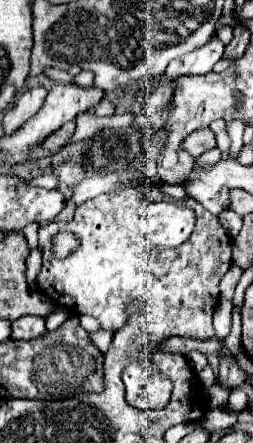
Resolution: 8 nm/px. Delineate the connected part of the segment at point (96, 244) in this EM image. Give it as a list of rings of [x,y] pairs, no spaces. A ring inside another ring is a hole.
[[[119,193],[97,195],[97,197],[77,205],[75,217],[71,221],[67,221],[67,223],[51,221],[51,223],[39,227],[38,245],[42,248],[43,255],[37,285],[49,299],[53,299],[53,303],[67,307],[71,311],[77,311],[77,313],[93,315],[95,319],[99,319],[101,327],[107,331],[117,331],[127,323],[133,323],[137,327],[145,325],[143,331],[135,331],[135,333],[140,332],[140,335],[148,340],[147,352],[143,357],[139,356],[143,347],[139,342],[139,335],[133,337],[133,341],[129,345],[129,355],[131,355],[129,365],[133,365],[133,361],[135,361],[135,365],[137,365],[137,361],[139,363],[149,361],[153,365],[149,355],[154,350],[160,350],[160,343],[168,337],[161,336],[164,335],[164,332],[165,335],[169,333],[169,335],[181,335],[181,337],[193,337],[193,339],[211,339],[215,335],[211,315],[219,303],[219,281],[232,265],[231,239],[225,233],[225,229],[219,225],[217,217],[213,213],[205,211],[205,207],[201,203],[197,203],[195,199],[187,199],[181,203],[187,205],[189,209],[195,209],[195,229],[193,229],[191,237],[175,249],[143,247],[137,243],[137,237],[133,237],[133,233],[127,231],[127,227],[125,227],[125,201],[121,201],[121,199],[125,199],[125,197],[121,197]],[[61,229],[71,229],[81,239],[79,249],[65,261],[57,261],[51,255],[51,237],[57,235]],[[133,302],[135,307],[141,307],[141,311],[137,309],[137,313],[131,315],[127,305]]]

